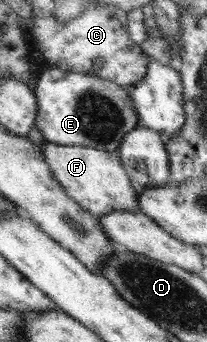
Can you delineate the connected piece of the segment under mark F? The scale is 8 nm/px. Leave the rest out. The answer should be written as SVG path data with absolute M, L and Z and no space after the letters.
M46 140L43 142L39 147L54 179L60 183L64 193L84 210L100 218L112 211L131 211L139 208L137 202L140 194L132 187L130 176L122 167L119 150L103 152L97 148L59 145Z

